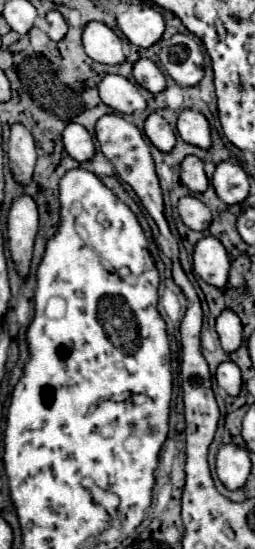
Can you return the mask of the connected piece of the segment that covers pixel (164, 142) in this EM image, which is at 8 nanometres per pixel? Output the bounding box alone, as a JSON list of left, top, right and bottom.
[144,113,176,151]

